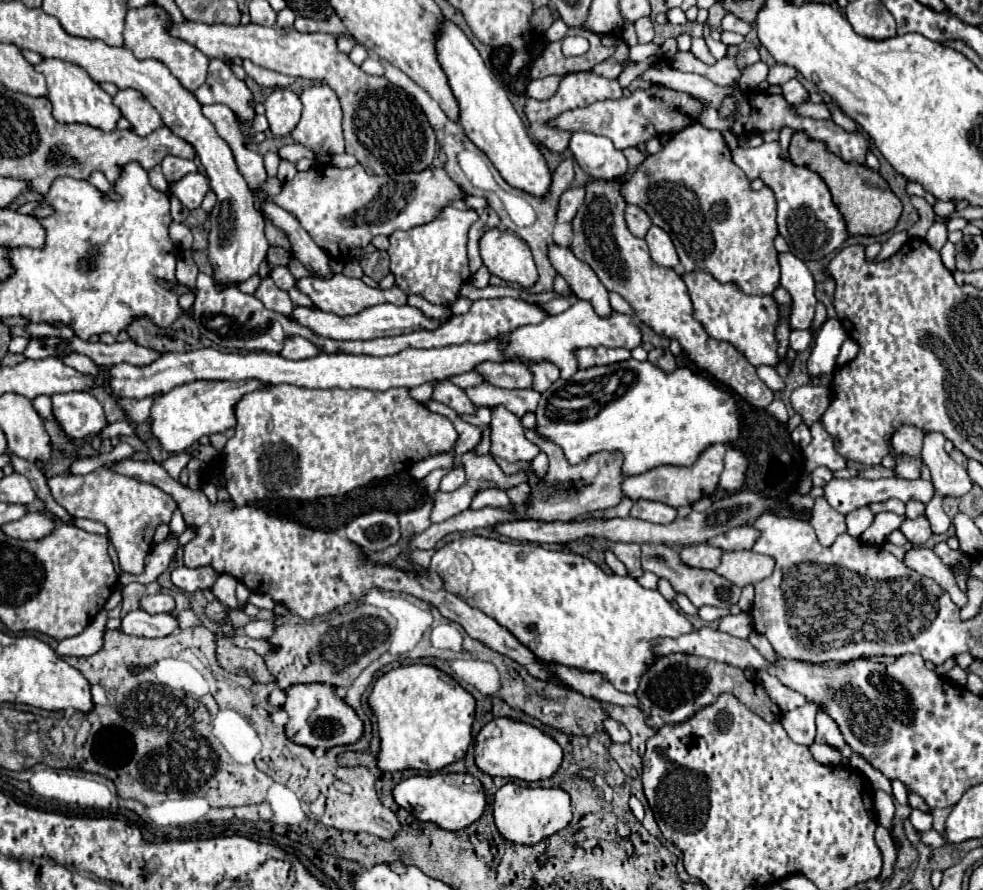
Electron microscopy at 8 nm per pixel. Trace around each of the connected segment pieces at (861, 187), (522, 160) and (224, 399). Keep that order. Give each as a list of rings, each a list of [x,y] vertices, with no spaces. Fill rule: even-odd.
[[[794,132],[790,140],[790,158],[794,164],[808,164],[812,170],[816,170],[824,182],[828,184],[834,204],[842,212],[848,232],[850,234],[872,234],[880,236],[888,230],[892,230],[902,214],[902,202],[900,198],[890,190],[888,182],[882,178],[880,172],[870,170],[864,164],[858,162],[846,162],[840,156],[832,154],[824,142],[816,142],[808,138],[804,132]]]
[[[442,18],[436,28],[438,64],[448,76],[448,84],[460,106],[458,122],[466,136],[490,158],[502,178],[520,190],[534,196],[544,196],[550,186],[550,170],[538,146],[528,138],[528,130],[508,100],[508,92],[498,82],[494,72],[484,64],[480,52],[470,38],[448,18]]]
[[[248,380],[248,382],[188,382],[188,386],[176,386],[168,394],[162,394],[152,406],[152,436],[168,452],[186,452],[202,436],[214,432],[224,432],[236,426],[236,402],[250,394],[252,390],[268,388],[266,382]]]

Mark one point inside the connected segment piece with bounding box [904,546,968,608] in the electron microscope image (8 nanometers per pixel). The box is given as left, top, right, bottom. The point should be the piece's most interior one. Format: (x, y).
(924, 561)

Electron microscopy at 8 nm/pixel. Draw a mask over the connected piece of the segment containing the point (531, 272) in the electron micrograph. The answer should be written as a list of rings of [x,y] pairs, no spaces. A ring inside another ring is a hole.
[[[486,230],[480,238],[480,256],[490,274],[530,288],[538,280],[532,252],[522,238],[508,230]]]

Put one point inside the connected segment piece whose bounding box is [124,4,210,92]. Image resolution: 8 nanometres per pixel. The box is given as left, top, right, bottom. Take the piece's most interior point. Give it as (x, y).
(145, 34)

